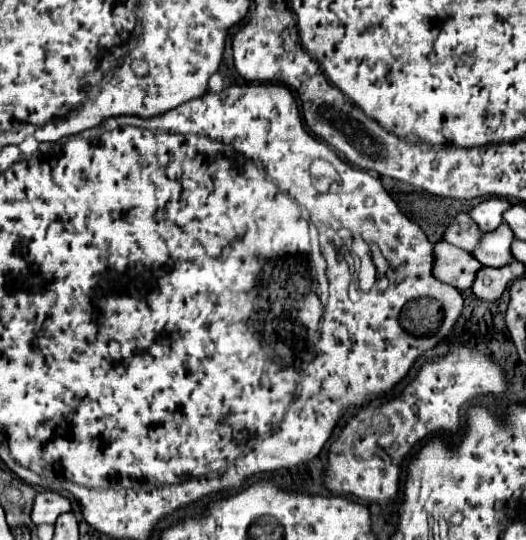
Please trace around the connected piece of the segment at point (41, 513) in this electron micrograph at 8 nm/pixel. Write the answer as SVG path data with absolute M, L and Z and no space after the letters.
M39 492L33 502L31 520L39 524L55 524L55 520L71 510L71 502L57 492Z

